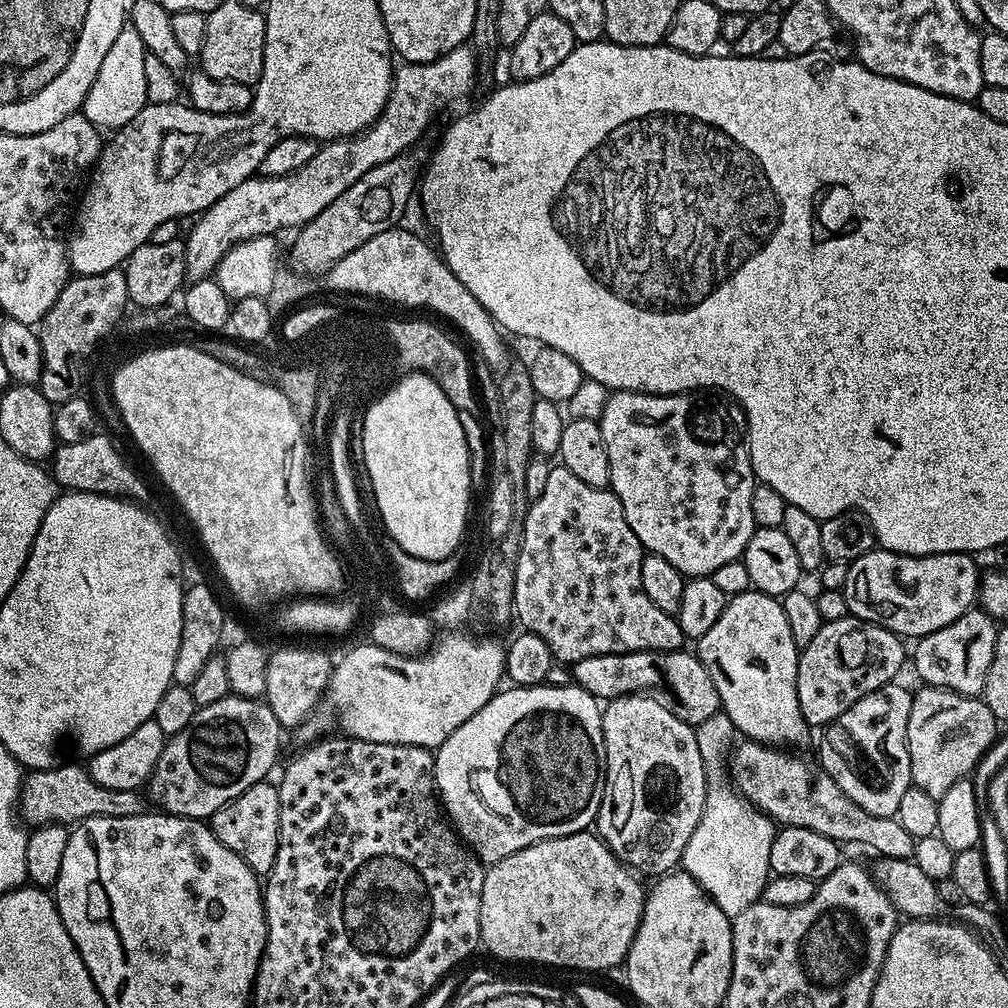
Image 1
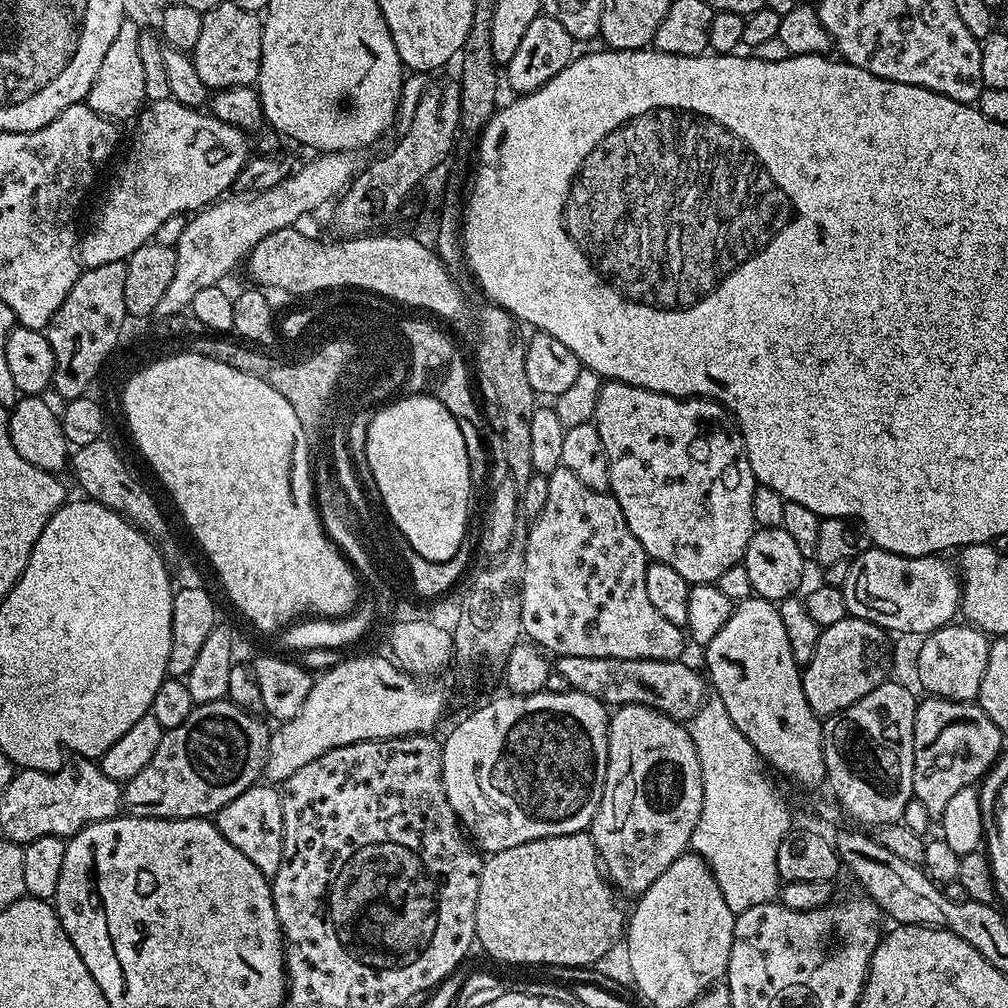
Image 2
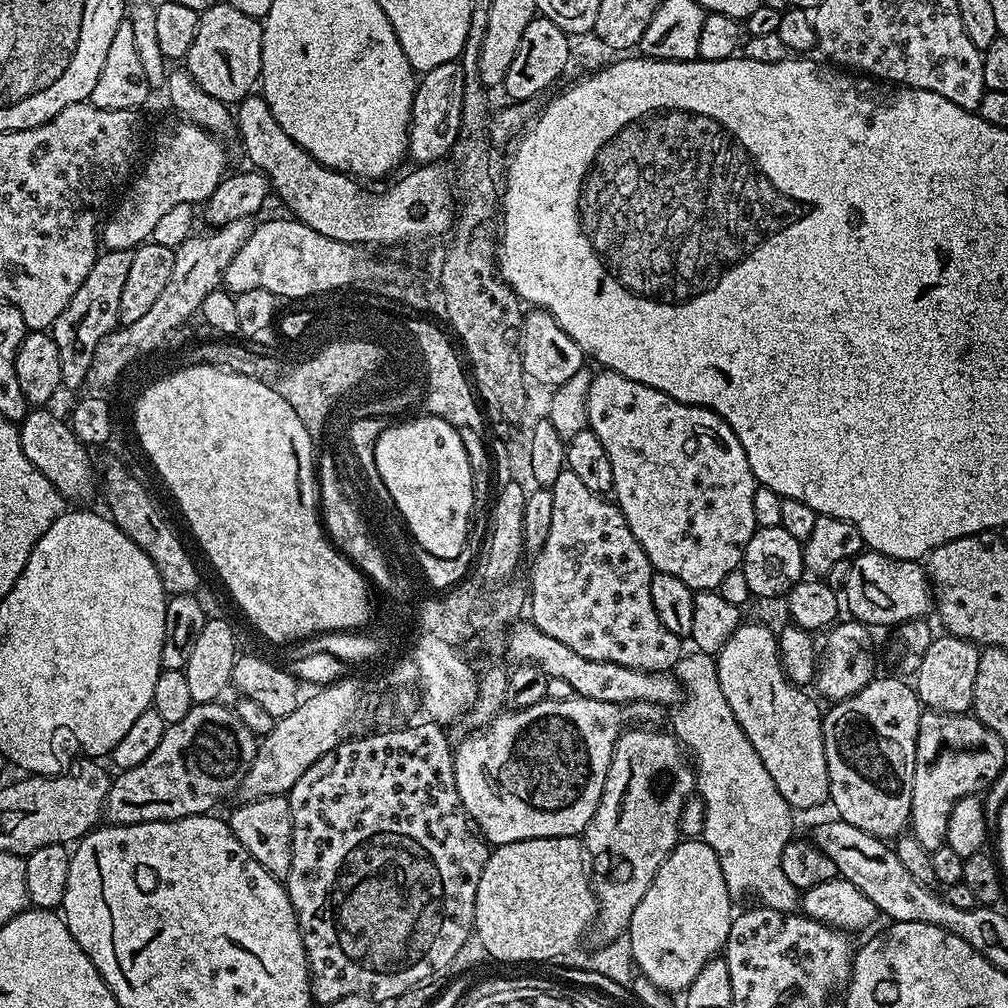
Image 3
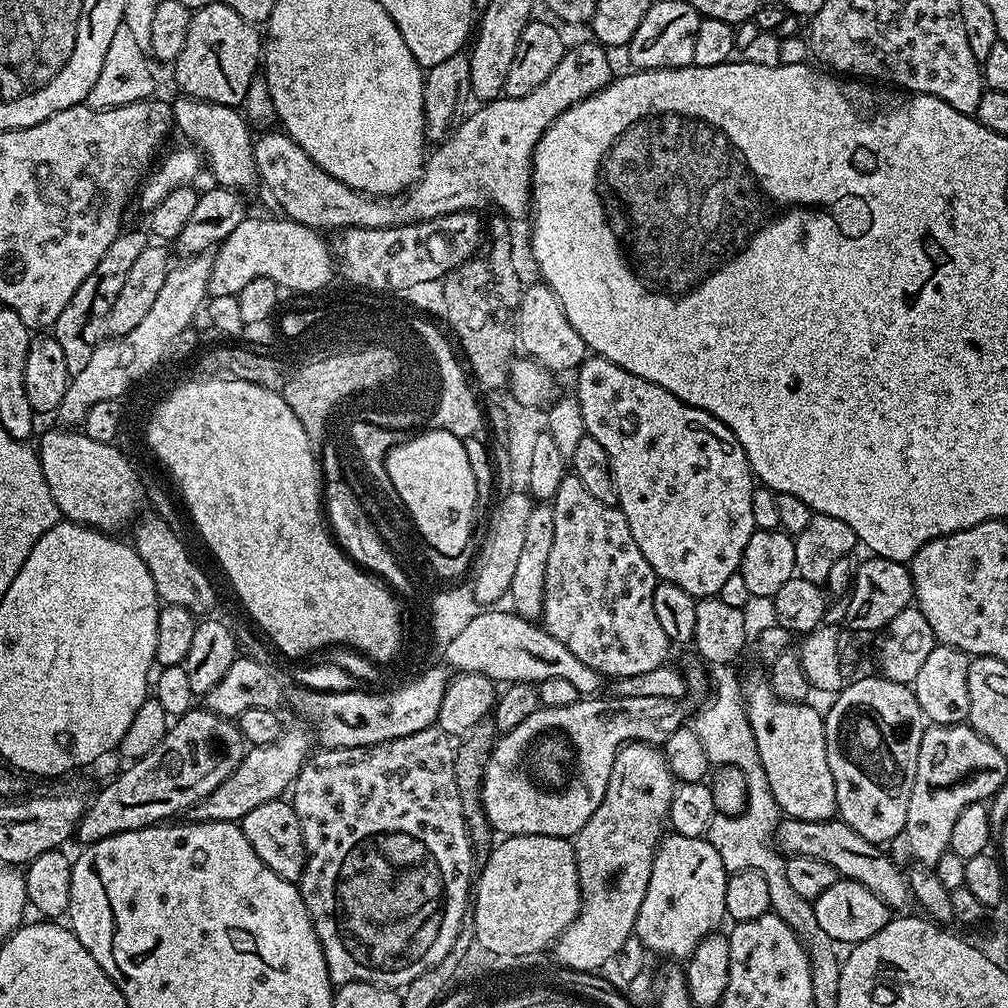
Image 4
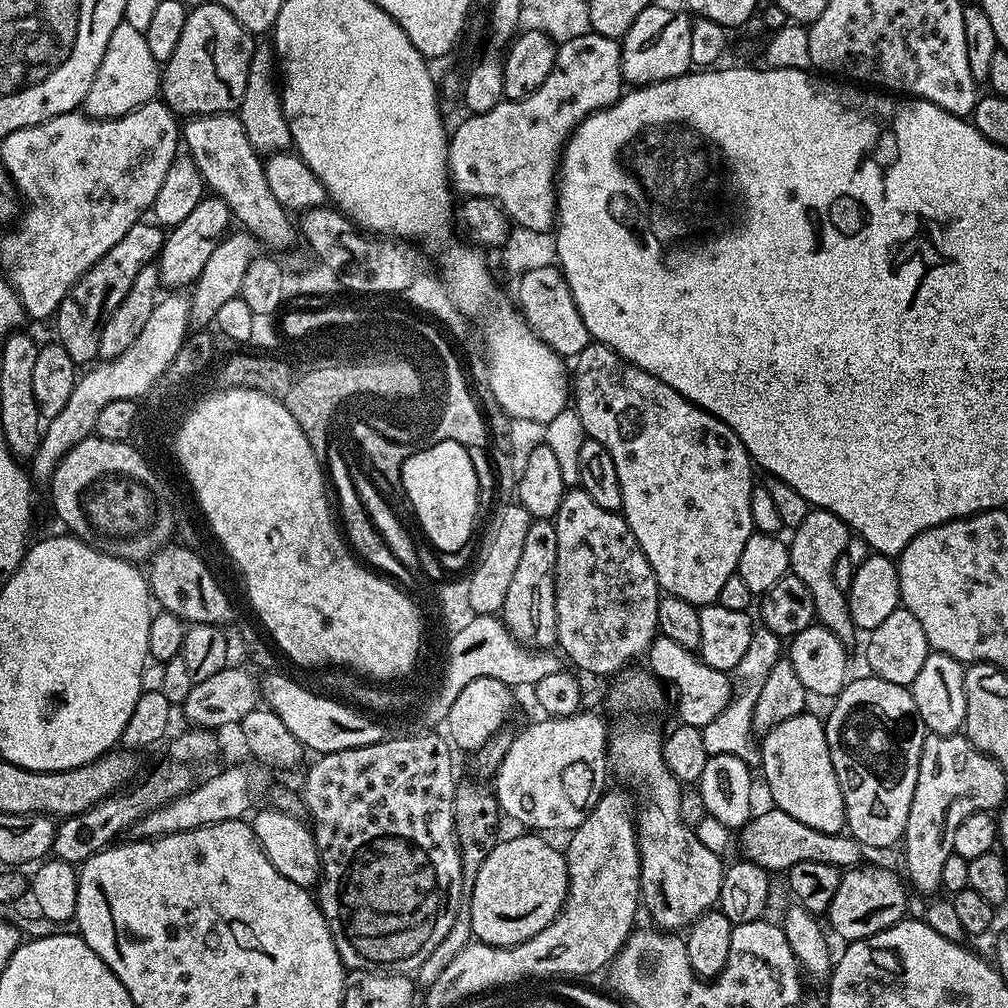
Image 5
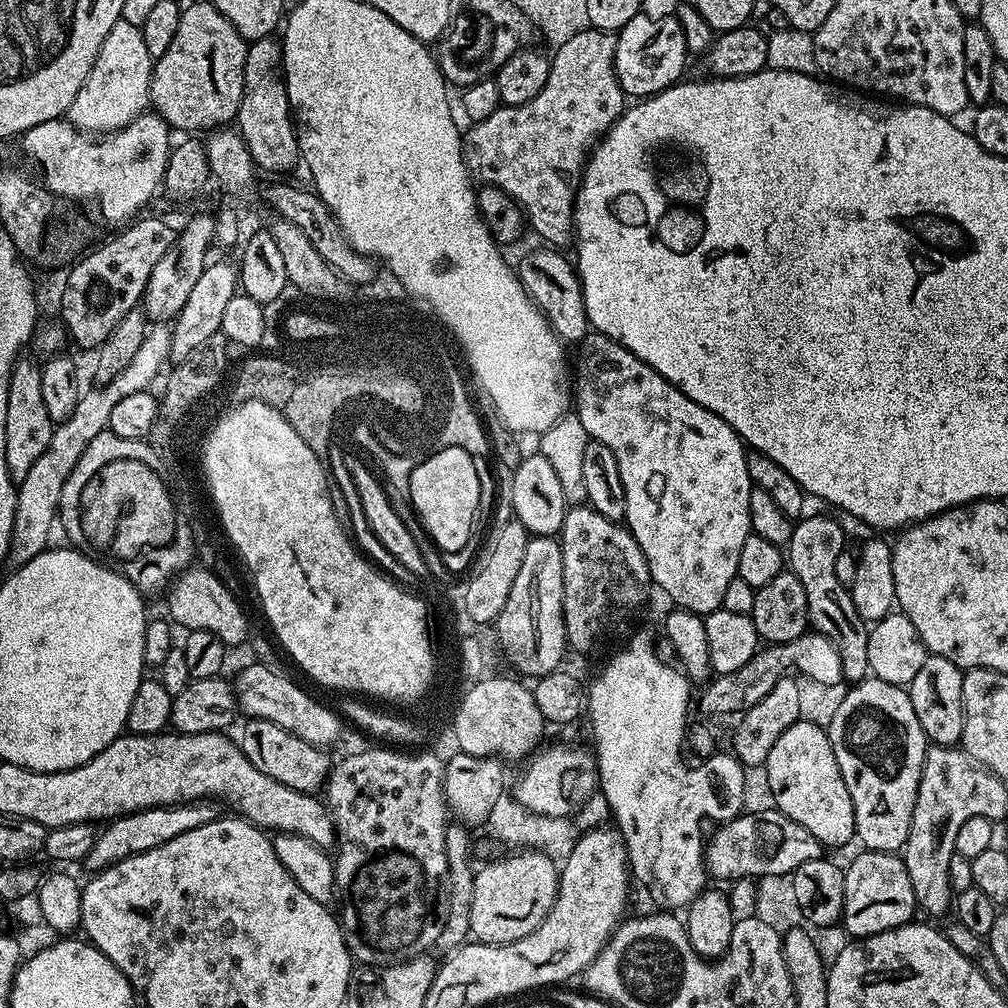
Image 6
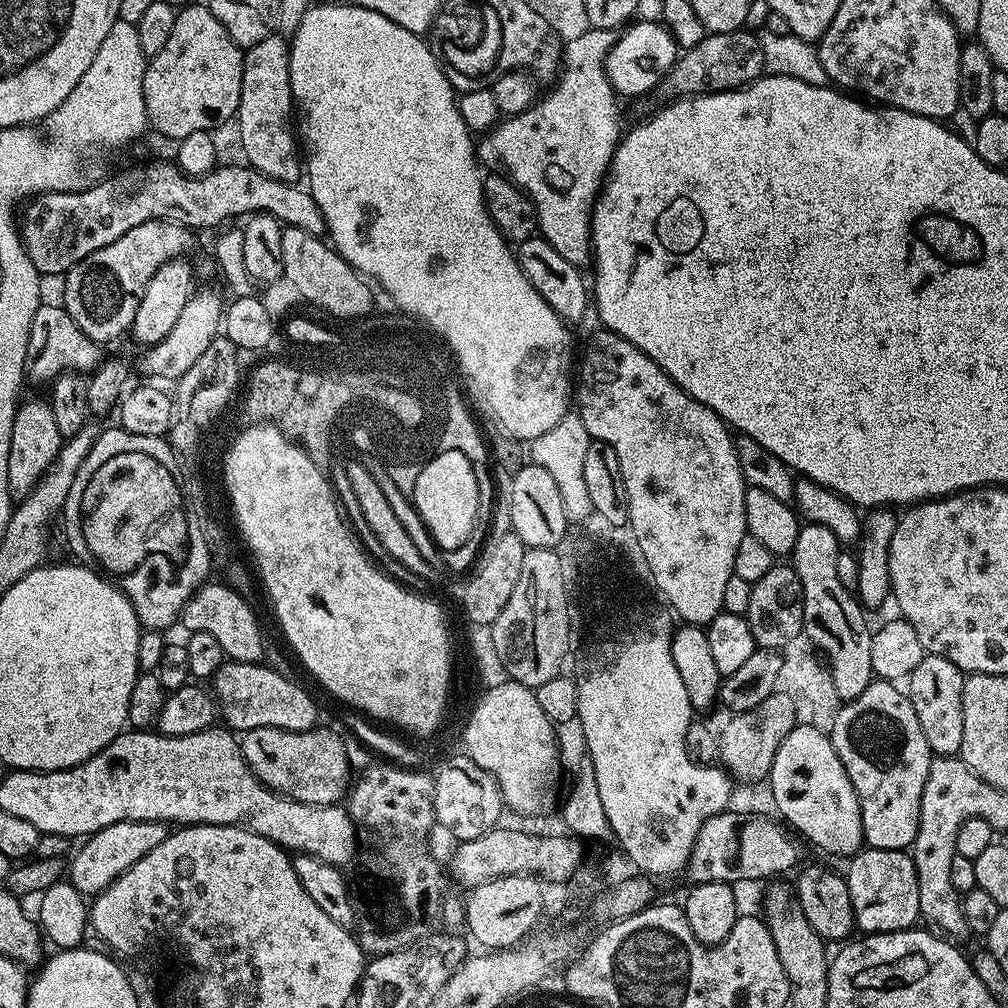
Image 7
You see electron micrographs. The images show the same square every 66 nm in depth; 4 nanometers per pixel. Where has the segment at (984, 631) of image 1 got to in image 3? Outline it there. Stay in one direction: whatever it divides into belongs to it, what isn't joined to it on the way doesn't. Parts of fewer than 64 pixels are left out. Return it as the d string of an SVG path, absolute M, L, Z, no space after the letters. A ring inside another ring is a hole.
M937 635L914 673L916 696L925 709L934 712L967 713L972 707L974 682L978 678L978 658L981 649L957 636Z

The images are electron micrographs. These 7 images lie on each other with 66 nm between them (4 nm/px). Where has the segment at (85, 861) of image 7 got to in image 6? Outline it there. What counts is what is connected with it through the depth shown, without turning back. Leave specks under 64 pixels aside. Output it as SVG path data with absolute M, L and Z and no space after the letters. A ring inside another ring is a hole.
M197 800L186 804L159 804L156 808L143 808L130 812L126 816L117 816L103 825L92 848L89 850L86 863L92 870L109 868L119 860L128 856L136 856L146 850L154 850L154 846L162 846L170 842L170 838L178 838L178 834L186 834L186 830L194 830L198 826L206 826L217 819L217 805L208 800Z

